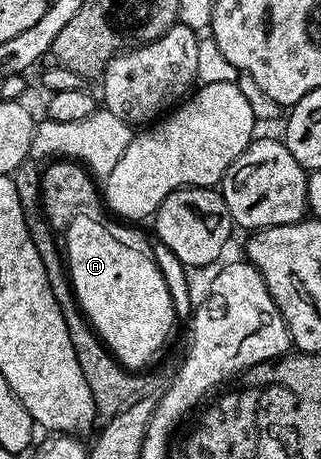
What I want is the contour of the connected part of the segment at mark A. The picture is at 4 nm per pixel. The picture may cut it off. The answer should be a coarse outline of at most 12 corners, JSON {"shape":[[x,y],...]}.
{"shape":[[76,216],[64,261],[82,313],[141,371],[176,324],[153,257]]}

